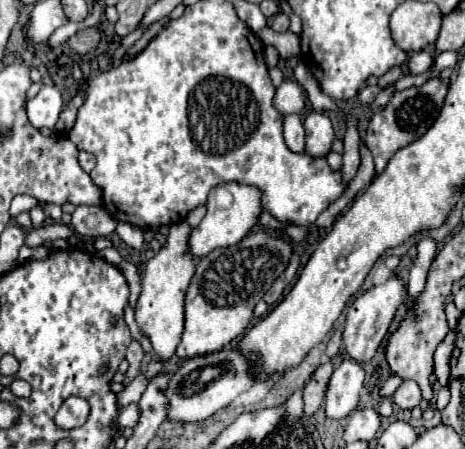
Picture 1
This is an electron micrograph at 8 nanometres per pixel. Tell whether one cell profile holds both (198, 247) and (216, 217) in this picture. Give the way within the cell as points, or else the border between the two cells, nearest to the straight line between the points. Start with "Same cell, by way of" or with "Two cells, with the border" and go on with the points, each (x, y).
Same cell, by way of (207, 232)

